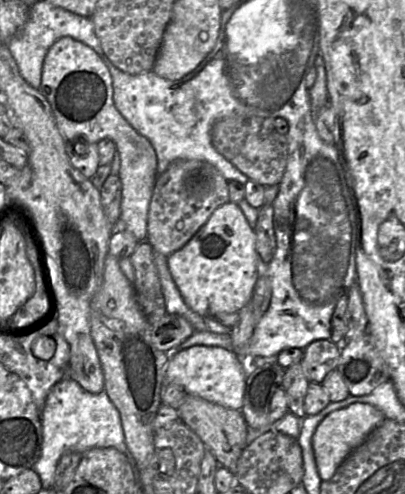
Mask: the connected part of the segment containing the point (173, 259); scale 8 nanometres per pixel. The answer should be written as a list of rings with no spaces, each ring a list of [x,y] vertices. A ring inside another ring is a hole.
[[[227,202],[217,208],[208,221],[178,251],[168,256],[168,267],[185,303],[202,317],[239,312],[253,297],[259,279],[256,235],[238,204]]]

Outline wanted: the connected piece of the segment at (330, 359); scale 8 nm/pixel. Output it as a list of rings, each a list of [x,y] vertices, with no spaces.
[[[330,339],[315,340],[304,349],[301,365],[310,382],[321,384],[333,370],[337,370],[341,345]]]

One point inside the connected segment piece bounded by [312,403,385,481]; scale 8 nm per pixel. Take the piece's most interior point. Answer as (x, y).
(342, 431)

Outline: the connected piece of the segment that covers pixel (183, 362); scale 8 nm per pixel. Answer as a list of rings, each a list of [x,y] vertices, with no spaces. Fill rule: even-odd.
[[[193,346],[170,353],[165,367],[165,380],[181,385],[187,394],[241,411],[246,387],[242,358],[233,350],[211,346]]]

